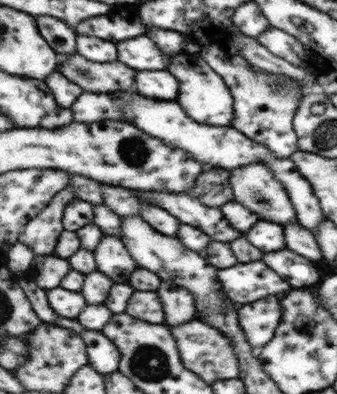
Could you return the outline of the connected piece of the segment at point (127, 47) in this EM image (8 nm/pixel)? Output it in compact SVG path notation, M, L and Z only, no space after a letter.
M146 35L118 43L118 61L137 71L167 69L171 62L170 57L164 57L162 51Z

